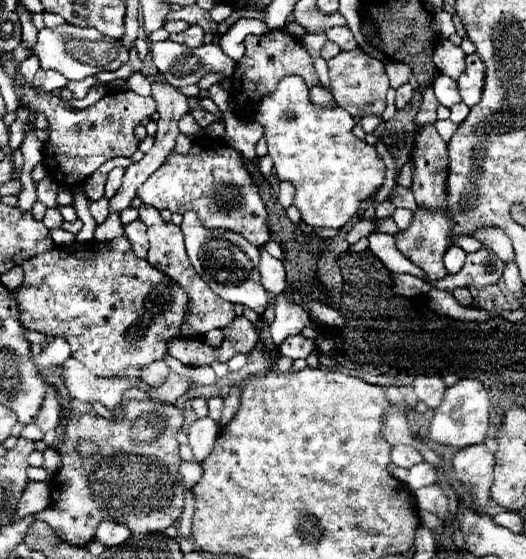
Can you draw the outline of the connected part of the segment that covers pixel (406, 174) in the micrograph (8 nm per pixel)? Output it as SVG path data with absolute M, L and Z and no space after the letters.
M409 161L406 163L402 169L400 170L399 177L397 180L397 184L403 187L411 187L412 186L412 171L413 171L413 163Z

